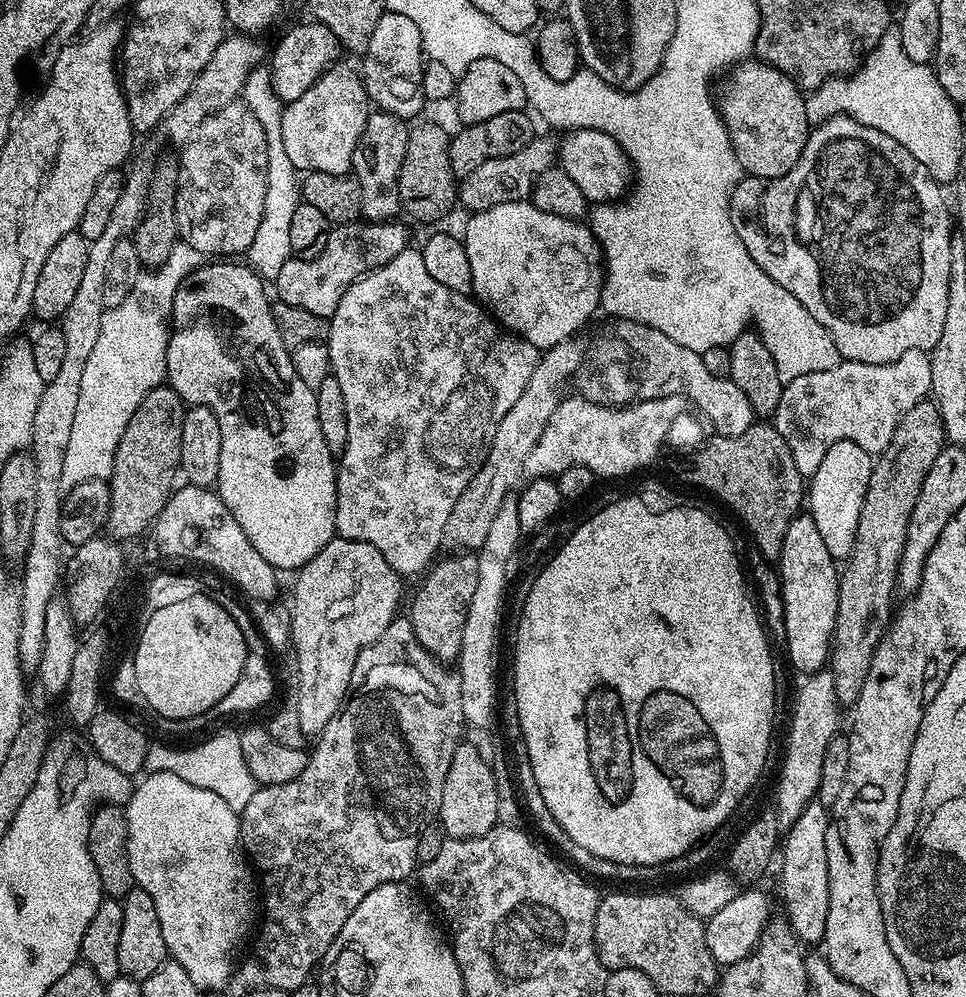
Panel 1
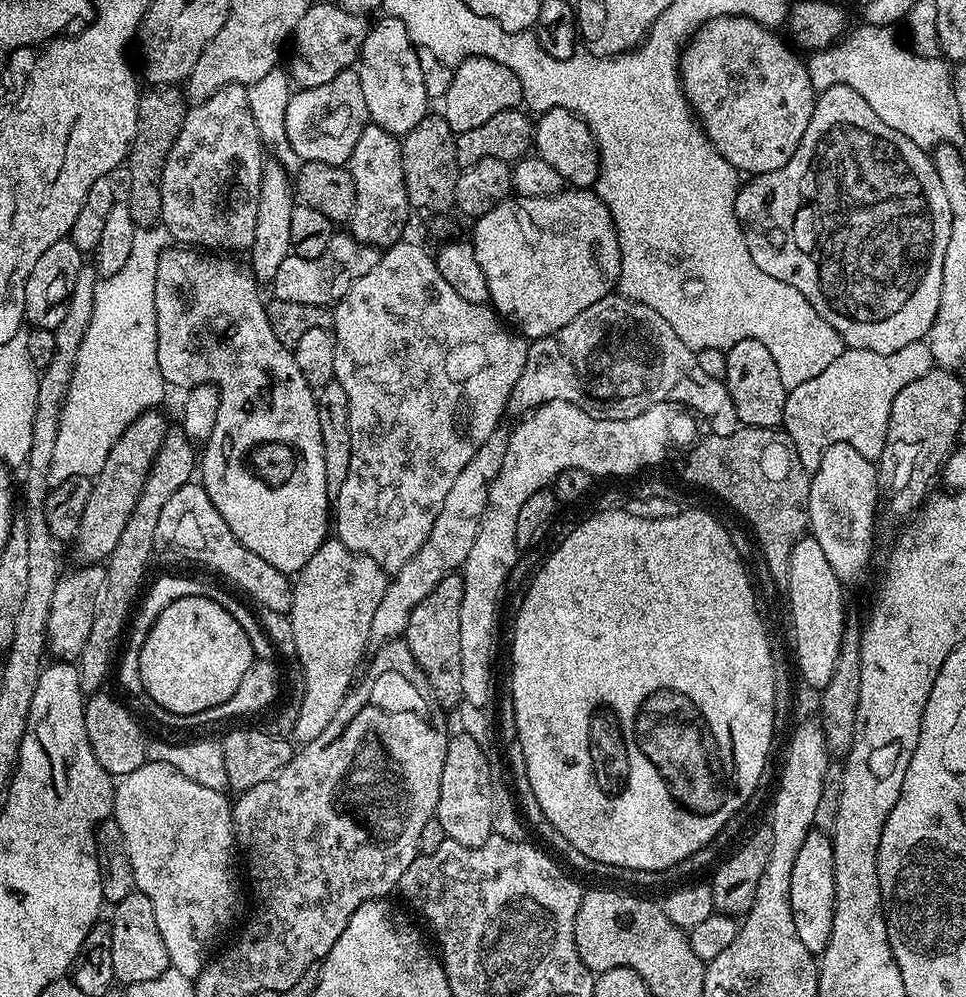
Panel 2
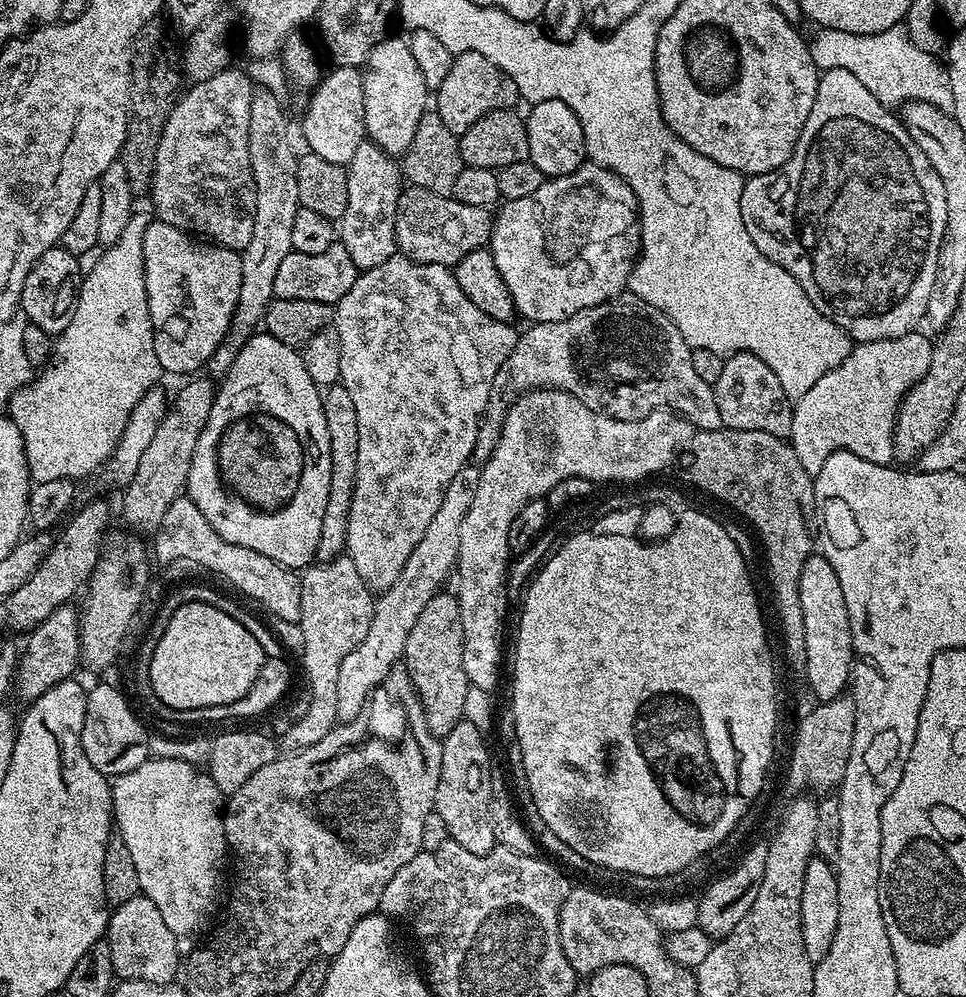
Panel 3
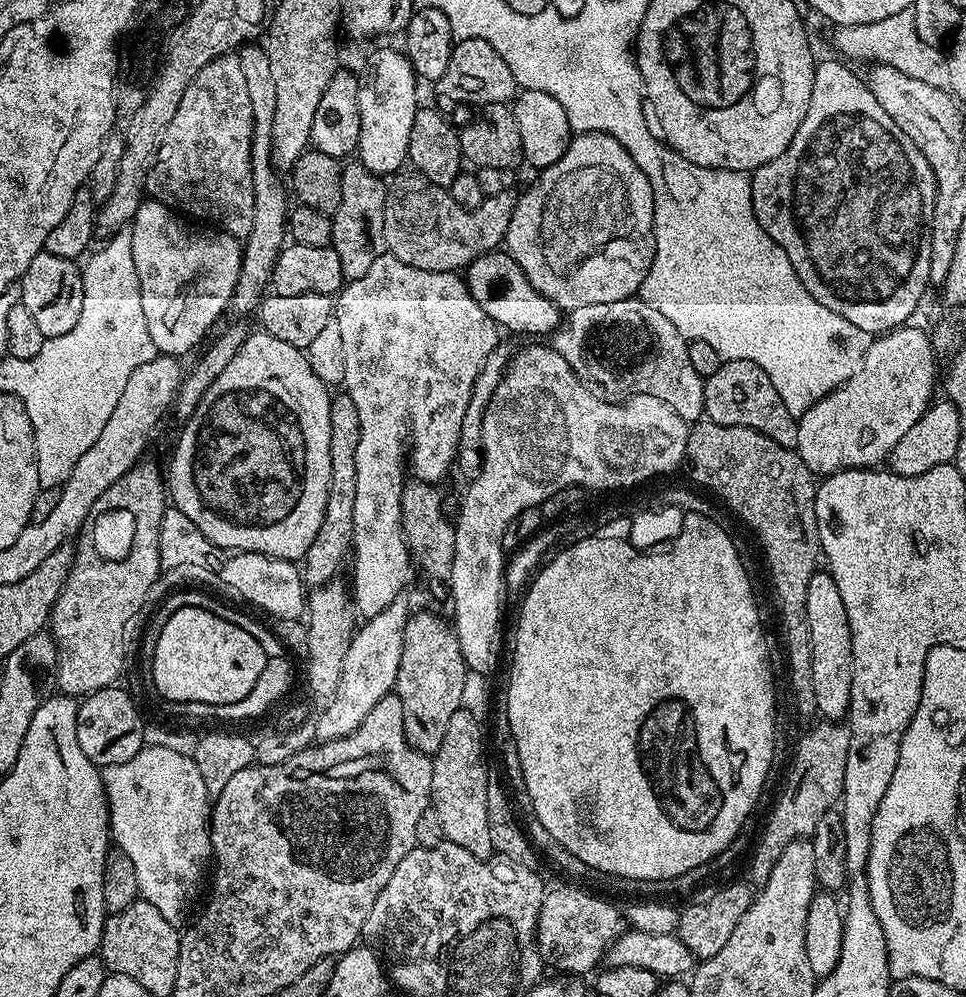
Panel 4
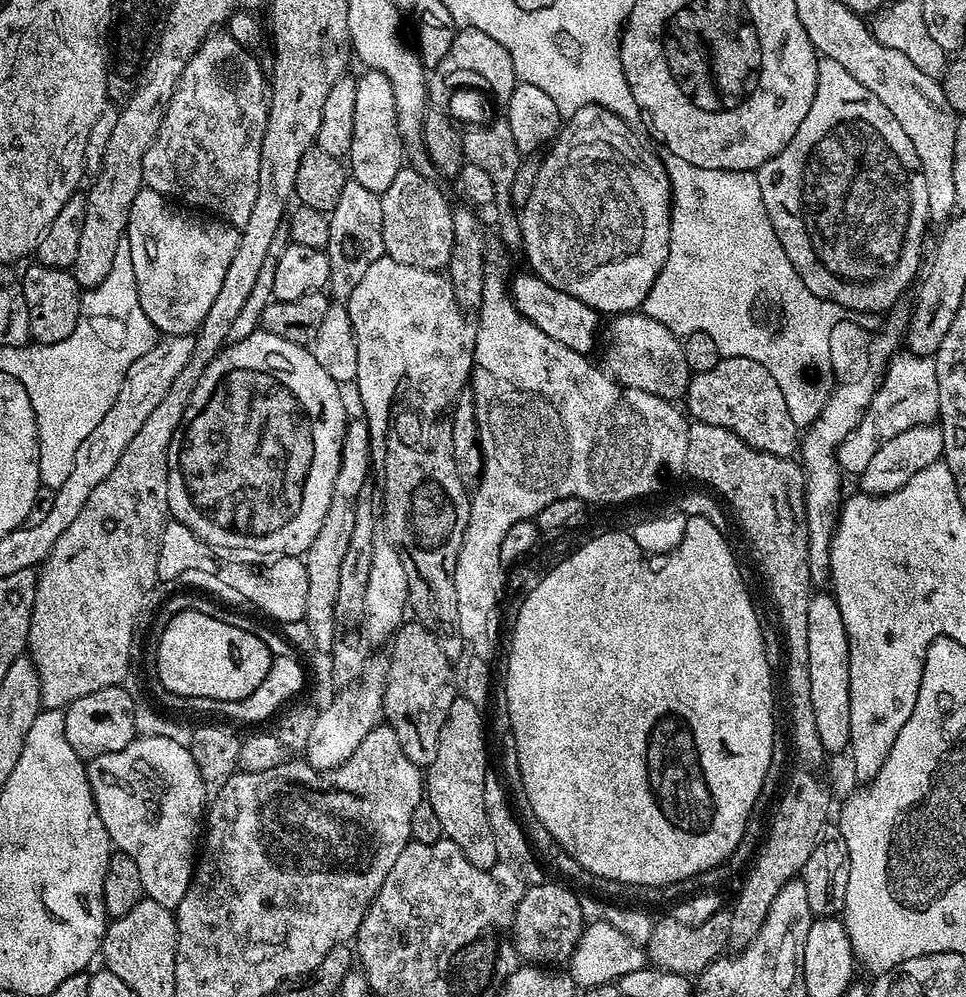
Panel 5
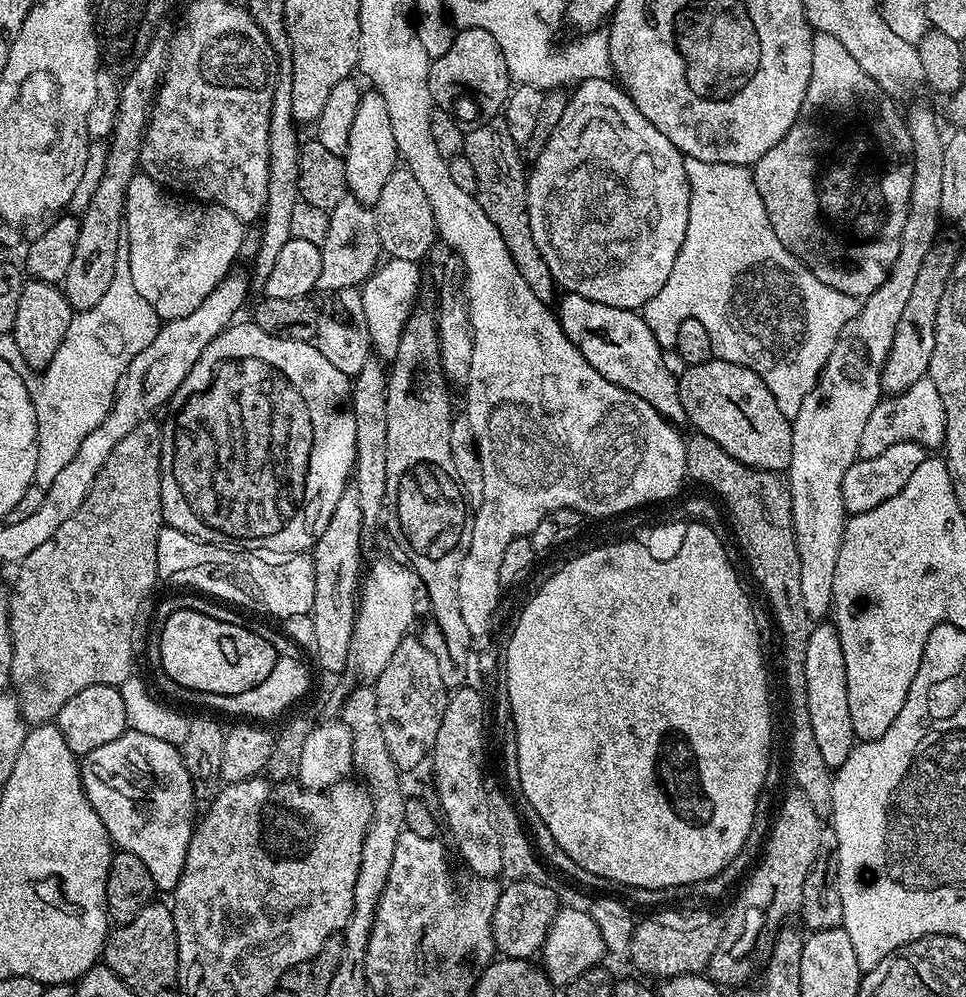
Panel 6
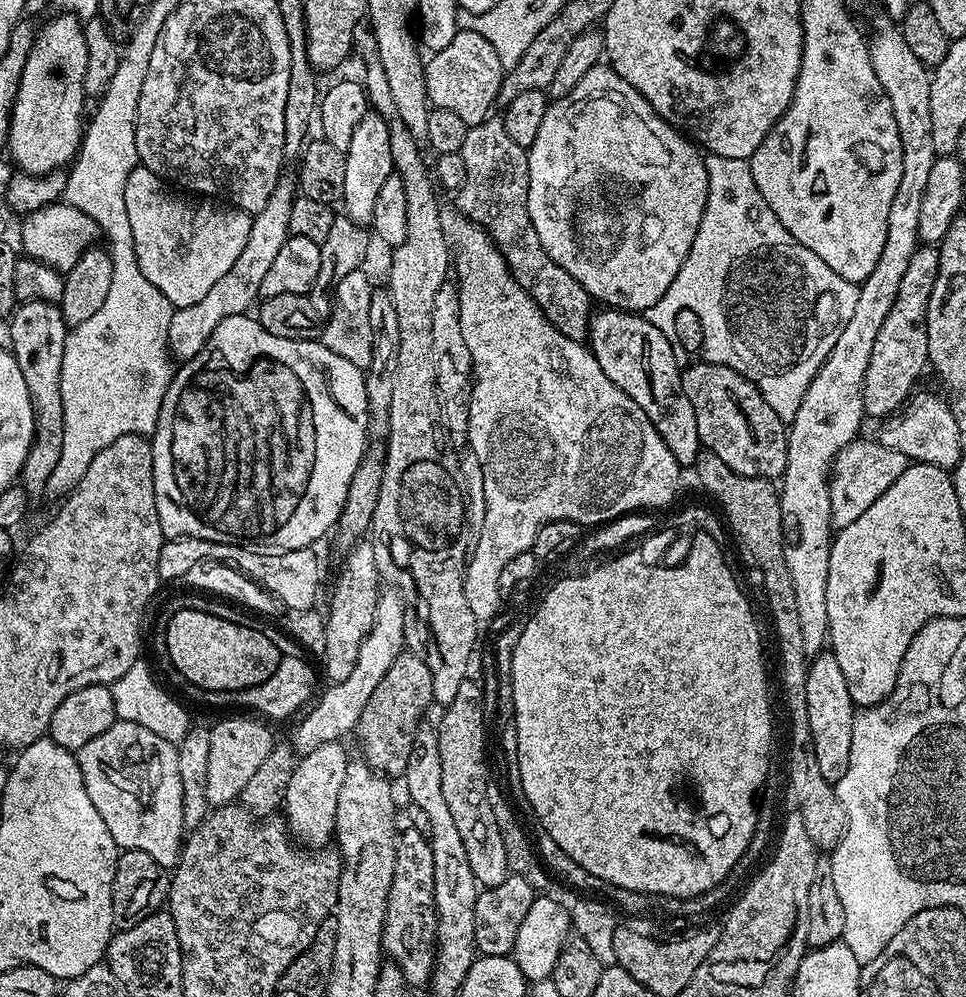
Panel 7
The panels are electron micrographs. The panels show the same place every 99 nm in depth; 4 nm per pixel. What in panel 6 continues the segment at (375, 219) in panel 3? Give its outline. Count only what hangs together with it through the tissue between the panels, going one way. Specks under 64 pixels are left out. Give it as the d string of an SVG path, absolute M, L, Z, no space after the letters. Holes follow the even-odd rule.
M349 194L329 211L328 217L330 231L326 233L326 242L320 245L322 271L318 273L316 283L316 292L320 294L331 294L363 285L382 260L378 222L375 221L375 211L369 205L358 202Z

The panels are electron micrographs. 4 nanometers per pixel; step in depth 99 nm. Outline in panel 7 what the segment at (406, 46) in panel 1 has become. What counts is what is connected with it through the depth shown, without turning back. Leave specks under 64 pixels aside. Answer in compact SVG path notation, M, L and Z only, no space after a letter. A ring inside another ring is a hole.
M369 110L358 122L354 130L354 138L350 138L350 146L344 151L346 158L346 186L342 190L343 215L349 216L355 224L371 225L374 218L374 205L377 195L385 184L386 178L394 172L392 155L390 154L391 125L385 117L375 110Z

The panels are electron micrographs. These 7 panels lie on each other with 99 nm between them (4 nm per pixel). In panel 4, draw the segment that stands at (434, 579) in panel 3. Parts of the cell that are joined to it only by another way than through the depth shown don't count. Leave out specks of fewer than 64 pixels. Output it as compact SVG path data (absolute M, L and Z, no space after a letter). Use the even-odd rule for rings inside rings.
M401 598L390 602L382 614L367 617L352 633L346 662L342 662L342 678L338 678L338 690L334 690L332 699L323 705L324 713L314 722L316 735L321 741L341 740L354 734L354 730L366 722L366 714L370 714L370 710L395 689L398 662L402 662L404 631L410 615L406 600Z

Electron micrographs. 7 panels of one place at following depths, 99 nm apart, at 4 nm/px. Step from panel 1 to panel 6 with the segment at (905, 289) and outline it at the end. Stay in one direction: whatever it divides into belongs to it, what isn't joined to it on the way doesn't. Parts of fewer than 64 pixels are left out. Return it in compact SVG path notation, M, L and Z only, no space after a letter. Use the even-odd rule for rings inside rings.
M816 32L812 38L812 49L814 62L810 74L810 86L806 90L804 110L794 122L794 126L790 126L786 138L782 138L782 142L778 142L774 150L766 150L766 154L762 154L760 161L754 165L752 177L758 186L758 194L762 194L762 206L766 206L770 226L774 226L774 234L778 234L778 242L782 242L786 250L793 252L820 282L826 282L826 286L834 286L834 290L842 290L842 294L863 298L874 294L874 290L878 290L878 286L886 282L894 266L894 258L898 258L898 248L902 246L902 226L906 226L906 214L910 210L910 190L914 178L912 139L908 133L905 117L896 109L897 101L885 94L878 86L878 82L874 82L874 78L870 78L870 74L866 74L866 70L862 70L862 66L858 66L854 58L850 58L849 51L846 50L846 46L842 46L842 42L838 42L838 38L825 32Z

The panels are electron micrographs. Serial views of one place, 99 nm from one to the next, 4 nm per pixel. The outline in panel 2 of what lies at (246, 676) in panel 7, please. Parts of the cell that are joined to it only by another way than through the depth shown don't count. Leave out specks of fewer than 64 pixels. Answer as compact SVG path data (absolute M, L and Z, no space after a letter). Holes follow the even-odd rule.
M180 598L158 616L142 646L143 695L176 715L198 714L230 699L253 659L250 640L229 611L210 598Z

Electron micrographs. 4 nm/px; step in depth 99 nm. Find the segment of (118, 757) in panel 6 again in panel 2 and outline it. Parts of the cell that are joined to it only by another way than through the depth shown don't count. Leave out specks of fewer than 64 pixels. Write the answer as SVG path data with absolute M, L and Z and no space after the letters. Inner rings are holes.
M153 760L119 777L114 788L114 818L122 826L122 838L134 870L135 891L146 894L154 906L169 965L193 981L213 955L212 943L231 926L240 900L236 893L238 845L232 833L232 804L226 797L224 792L186 778L174 766Z

